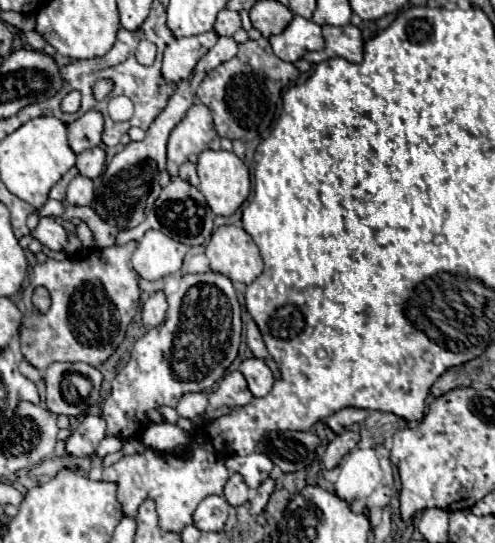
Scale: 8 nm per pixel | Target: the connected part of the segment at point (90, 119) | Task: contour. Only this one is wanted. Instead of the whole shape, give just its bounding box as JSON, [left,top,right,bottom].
[67,111,103,155]

